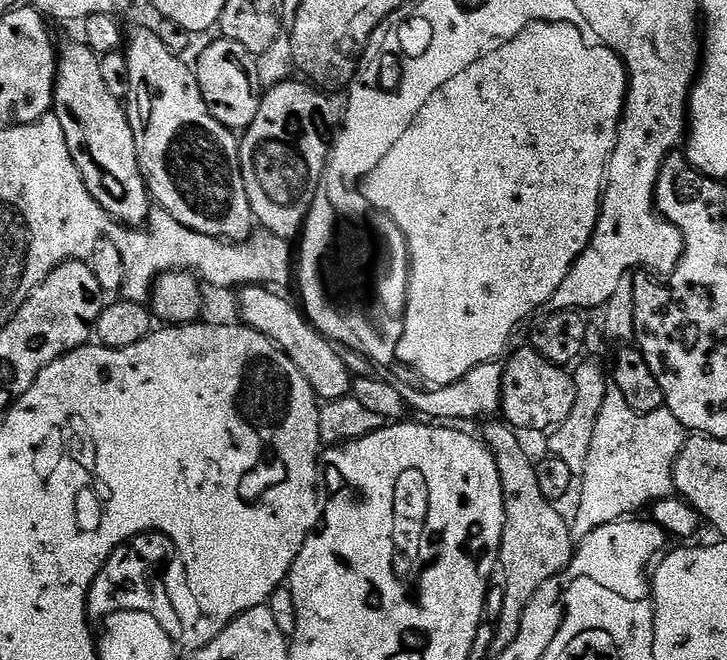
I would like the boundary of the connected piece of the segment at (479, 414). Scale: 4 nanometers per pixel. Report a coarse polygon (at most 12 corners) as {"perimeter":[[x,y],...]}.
{"perimeter":[[487,360],[458,382],[391,387],[409,409],[436,422],[501,411],[503,363]]}

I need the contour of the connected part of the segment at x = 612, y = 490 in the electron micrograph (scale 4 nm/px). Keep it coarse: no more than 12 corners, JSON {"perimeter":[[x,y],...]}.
{"perimeter":[[604,395],[580,541],[673,495],[686,429]]}

